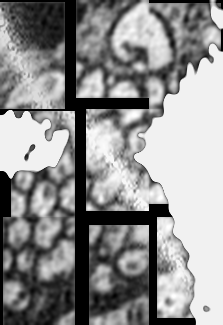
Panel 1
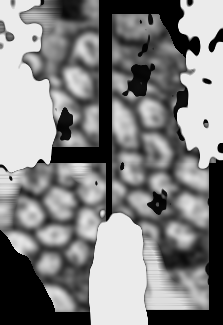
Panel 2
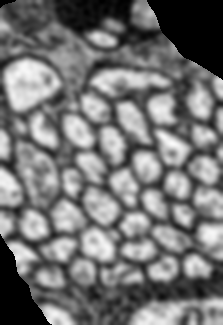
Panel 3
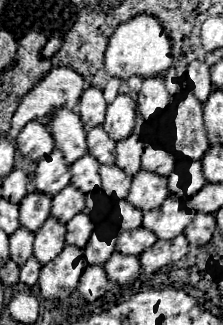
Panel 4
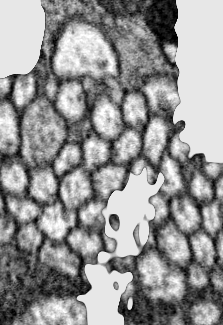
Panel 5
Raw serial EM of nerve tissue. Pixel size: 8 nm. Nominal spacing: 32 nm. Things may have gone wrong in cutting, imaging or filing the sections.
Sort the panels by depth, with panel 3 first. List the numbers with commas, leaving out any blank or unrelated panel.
3, 5, 4, 2, 1

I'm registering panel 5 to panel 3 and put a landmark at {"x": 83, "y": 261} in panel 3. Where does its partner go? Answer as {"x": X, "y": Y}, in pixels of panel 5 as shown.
{"x": 35, "y": 232}

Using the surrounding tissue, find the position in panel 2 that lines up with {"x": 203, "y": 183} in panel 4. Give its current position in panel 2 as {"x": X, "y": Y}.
{"x": 54, "y": 222}

